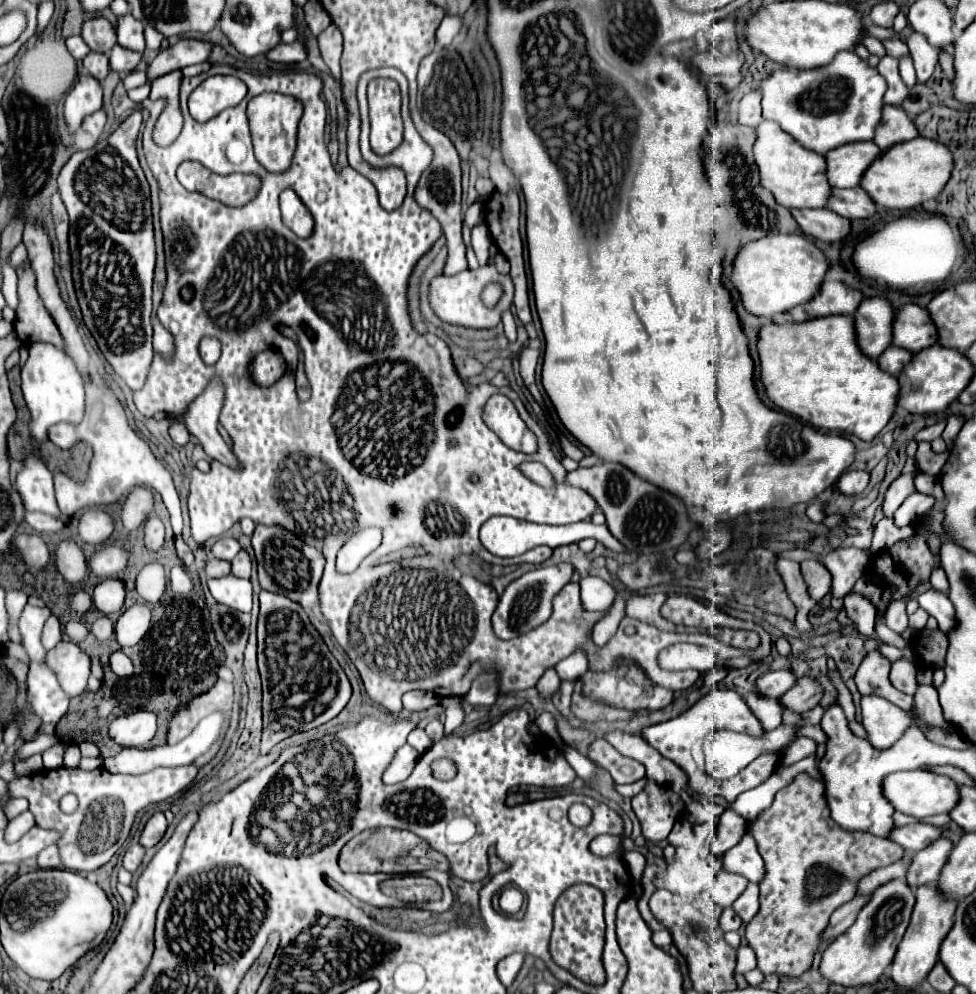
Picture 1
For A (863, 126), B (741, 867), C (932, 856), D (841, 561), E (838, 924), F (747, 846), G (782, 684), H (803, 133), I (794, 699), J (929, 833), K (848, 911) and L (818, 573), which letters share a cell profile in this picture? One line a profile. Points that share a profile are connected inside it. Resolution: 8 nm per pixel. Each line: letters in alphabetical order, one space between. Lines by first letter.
A H
B F
C
D
E K
G
I
J
L

